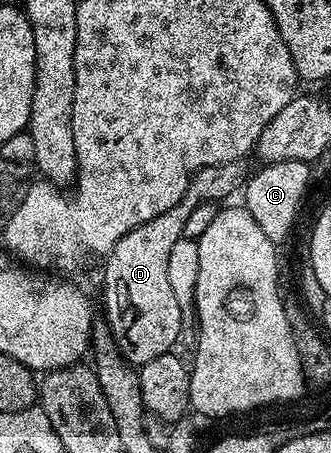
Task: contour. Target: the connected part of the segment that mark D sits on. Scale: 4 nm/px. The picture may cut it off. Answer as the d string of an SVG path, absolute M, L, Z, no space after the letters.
M245 157L235 159L229 163L219 163L218 165L206 165L192 174L186 185L186 193L182 193L182 201L166 213L158 213L158 217L146 221L146 225L138 225L130 229L114 245L114 249L108 252L104 263L104 315L112 336L116 342L116 347L120 351L121 357L133 365L143 365L154 361L154 357L162 357L173 350L172 347L180 339L180 330L184 327L184 315L180 312L180 299L176 296L176 291L172 288L172 250L176 247L176 242L184 239L186 220L198 205L209 201L221 201L228 199L232 194L243 192L245 183L248 182L253 170L254 163L251 158Z

